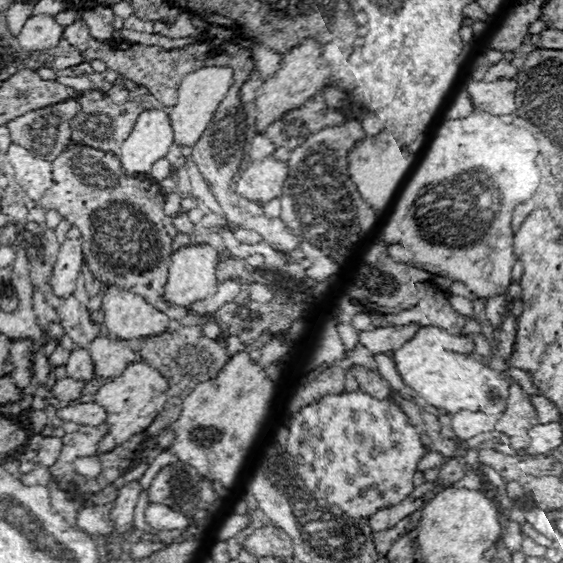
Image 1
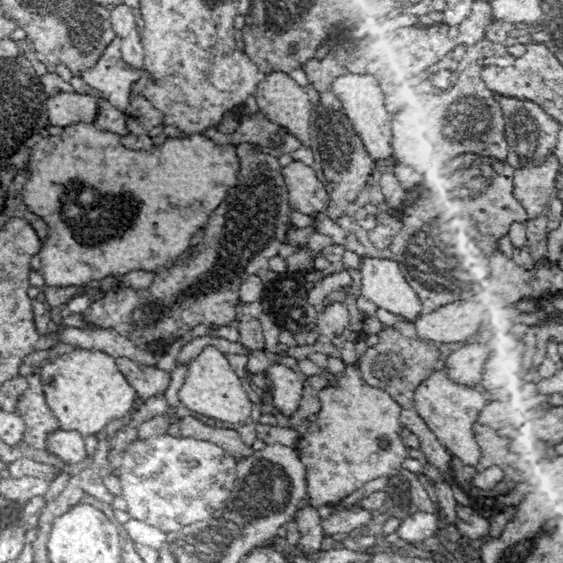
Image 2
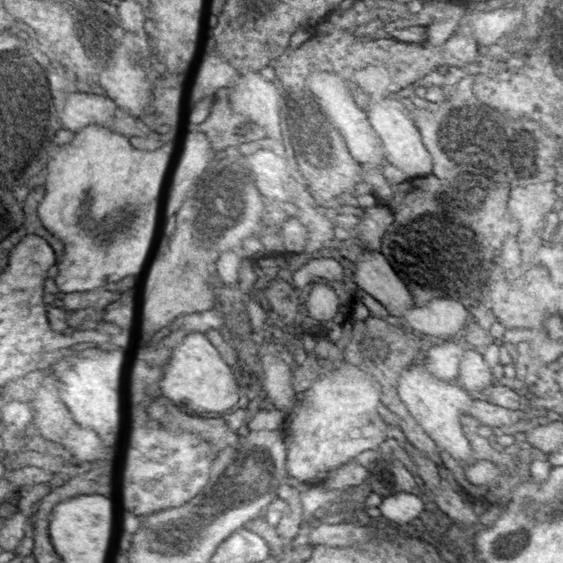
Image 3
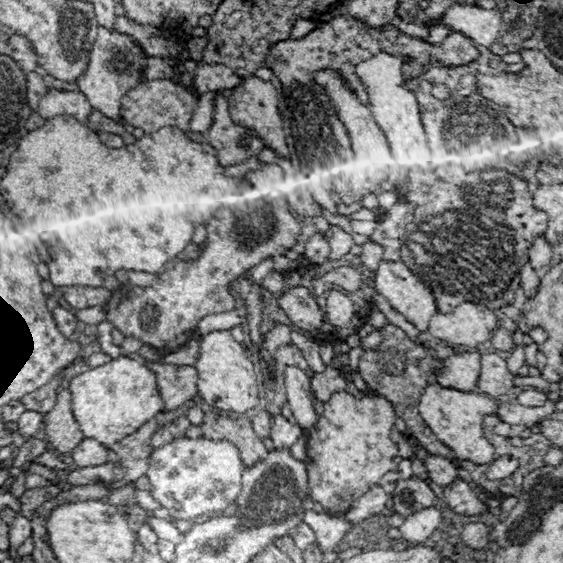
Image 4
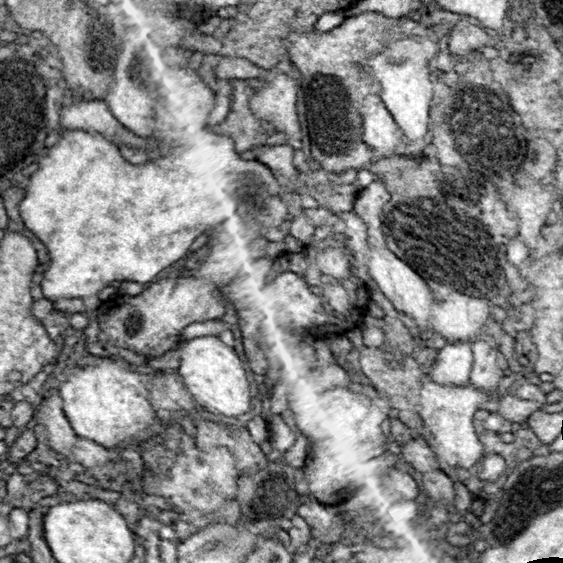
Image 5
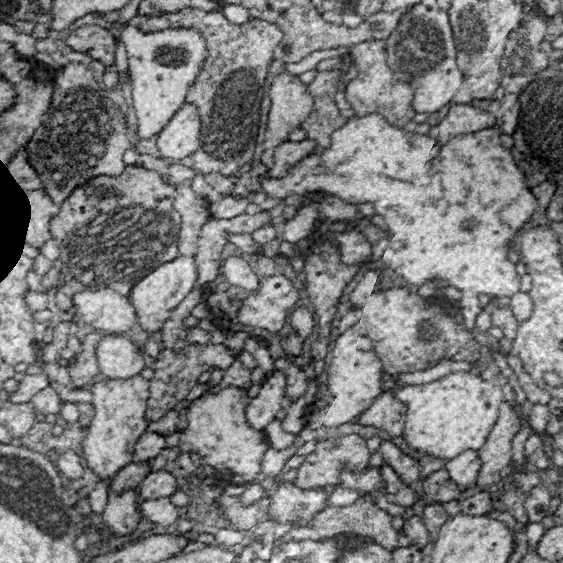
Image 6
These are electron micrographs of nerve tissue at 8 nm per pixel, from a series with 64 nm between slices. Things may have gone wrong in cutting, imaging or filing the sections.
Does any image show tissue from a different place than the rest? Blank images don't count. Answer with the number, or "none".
none

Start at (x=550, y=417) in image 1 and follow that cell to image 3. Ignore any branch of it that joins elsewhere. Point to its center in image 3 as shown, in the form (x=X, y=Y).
(x=24, y=390)

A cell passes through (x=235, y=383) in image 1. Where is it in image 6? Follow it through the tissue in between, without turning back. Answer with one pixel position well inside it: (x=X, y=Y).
(x=216, y=430)

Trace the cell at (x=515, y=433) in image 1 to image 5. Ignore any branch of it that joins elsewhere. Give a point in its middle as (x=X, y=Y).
(x=60, y=438)

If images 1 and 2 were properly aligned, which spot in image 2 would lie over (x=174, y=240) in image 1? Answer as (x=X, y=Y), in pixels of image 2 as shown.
(x=394, y=249)

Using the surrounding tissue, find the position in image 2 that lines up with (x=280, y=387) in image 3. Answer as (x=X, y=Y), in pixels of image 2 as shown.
(x=292, y=406)

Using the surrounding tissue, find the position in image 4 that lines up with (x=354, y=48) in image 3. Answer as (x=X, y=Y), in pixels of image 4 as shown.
(x=361, y=39)

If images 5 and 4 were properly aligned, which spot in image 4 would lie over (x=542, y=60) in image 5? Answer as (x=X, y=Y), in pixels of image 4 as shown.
(x=539, y=78)

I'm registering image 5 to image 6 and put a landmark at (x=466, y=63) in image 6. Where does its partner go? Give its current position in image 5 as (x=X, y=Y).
(x=108, y=84)

